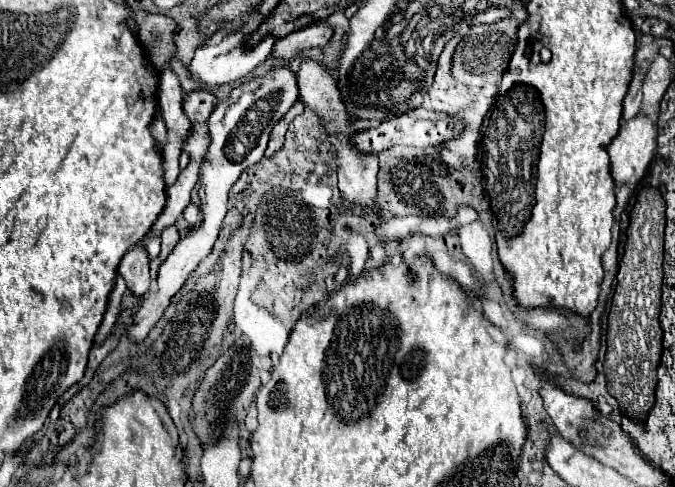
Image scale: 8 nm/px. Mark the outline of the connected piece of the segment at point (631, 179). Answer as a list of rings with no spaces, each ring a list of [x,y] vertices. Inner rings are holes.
[[[642,111],[620,125],[618,135],[608,145],[616,183],[636,185],[646,175],[656,151],[656,133],[656,125]]]

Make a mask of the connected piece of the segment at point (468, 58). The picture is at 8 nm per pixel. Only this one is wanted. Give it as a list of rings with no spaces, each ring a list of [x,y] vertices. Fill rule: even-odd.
[[[506,17],[506,19],[500,19],[496,23],[490,23],[490,25],[474,25],[470,27],[468,35],[462,37],[462,41],[458,43],[454,55],[452,55],[452,77],[454,81],[462,83],[462,85],[486,85],[486,83],[492,83],[492,85],[498,85],[508,63],[510,63],[510,57],[514,53],[514,47],[516,47],[516,31],[518,31],[518,21],[514,17]]]

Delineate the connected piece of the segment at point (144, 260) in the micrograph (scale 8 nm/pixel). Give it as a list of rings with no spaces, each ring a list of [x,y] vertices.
[[[139,245],[131,247],[122,258],[118,271],[126,281],[127,289],[144,295],[150,285],[150,258]]]

